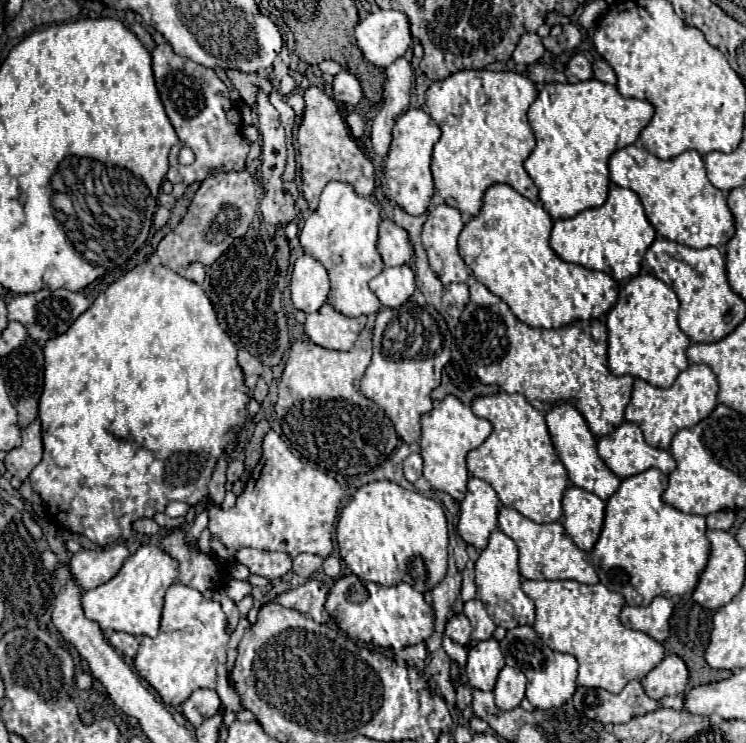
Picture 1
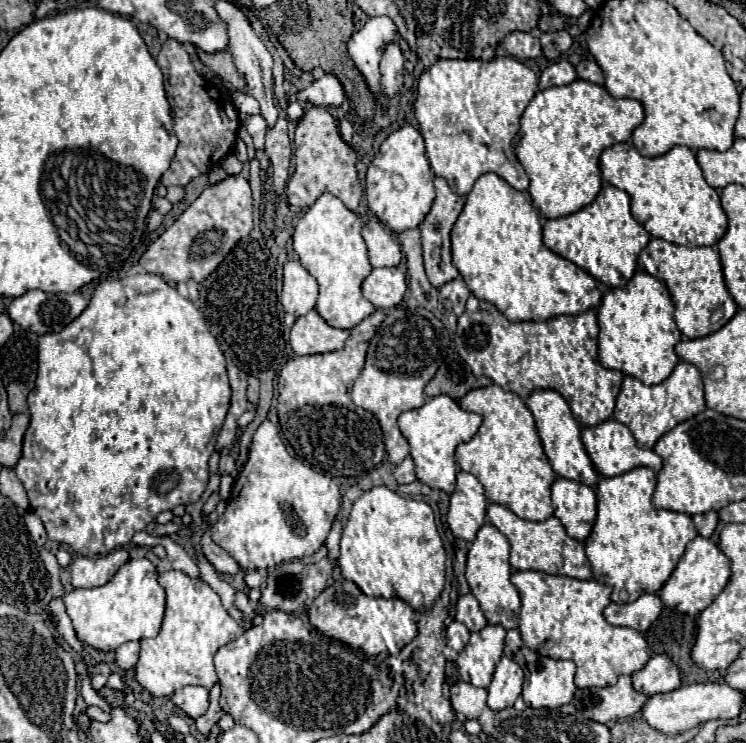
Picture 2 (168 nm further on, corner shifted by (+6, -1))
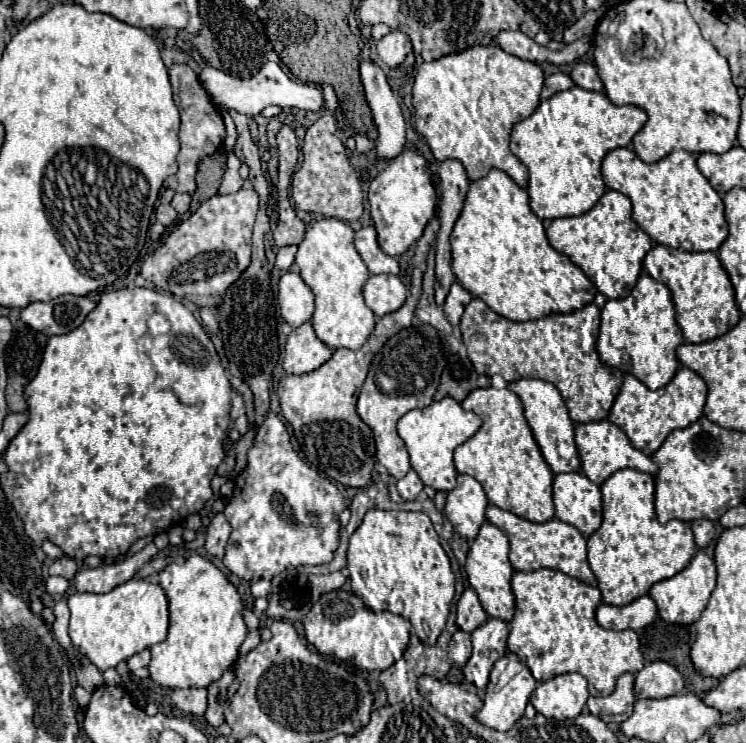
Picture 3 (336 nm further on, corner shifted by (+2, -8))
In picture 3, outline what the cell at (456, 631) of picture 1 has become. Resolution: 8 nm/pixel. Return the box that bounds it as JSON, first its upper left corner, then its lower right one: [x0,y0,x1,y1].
[448,630,472,666]

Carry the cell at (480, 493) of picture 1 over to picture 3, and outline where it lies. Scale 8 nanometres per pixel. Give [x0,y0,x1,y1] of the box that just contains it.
[444,474,488,540]

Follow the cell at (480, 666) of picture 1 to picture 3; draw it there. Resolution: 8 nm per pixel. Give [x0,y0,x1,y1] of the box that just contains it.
[462,618,508,690]

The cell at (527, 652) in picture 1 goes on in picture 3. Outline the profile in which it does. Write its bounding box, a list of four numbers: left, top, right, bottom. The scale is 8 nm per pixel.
[532,674,588,718]

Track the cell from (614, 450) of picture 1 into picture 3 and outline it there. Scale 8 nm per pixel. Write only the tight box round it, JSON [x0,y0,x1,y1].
[574,420,658,484]

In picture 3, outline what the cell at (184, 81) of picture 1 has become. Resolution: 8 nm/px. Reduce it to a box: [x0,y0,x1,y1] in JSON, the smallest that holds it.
[164,64,224,194]

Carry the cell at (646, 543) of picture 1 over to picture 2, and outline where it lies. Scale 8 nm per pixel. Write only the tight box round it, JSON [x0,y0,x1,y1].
[584,467,698,603]

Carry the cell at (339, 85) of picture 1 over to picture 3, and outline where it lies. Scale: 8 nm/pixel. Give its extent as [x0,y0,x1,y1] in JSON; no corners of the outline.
[198,60,324,116]

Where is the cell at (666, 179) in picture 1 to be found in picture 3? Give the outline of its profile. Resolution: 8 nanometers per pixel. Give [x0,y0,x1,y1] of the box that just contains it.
[602,148,728,252]

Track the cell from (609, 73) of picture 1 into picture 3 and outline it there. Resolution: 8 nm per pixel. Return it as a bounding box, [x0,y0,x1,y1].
[570,62,604,92]

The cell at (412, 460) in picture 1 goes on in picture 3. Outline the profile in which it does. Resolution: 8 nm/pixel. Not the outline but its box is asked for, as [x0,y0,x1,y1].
[396,470,424,500]

